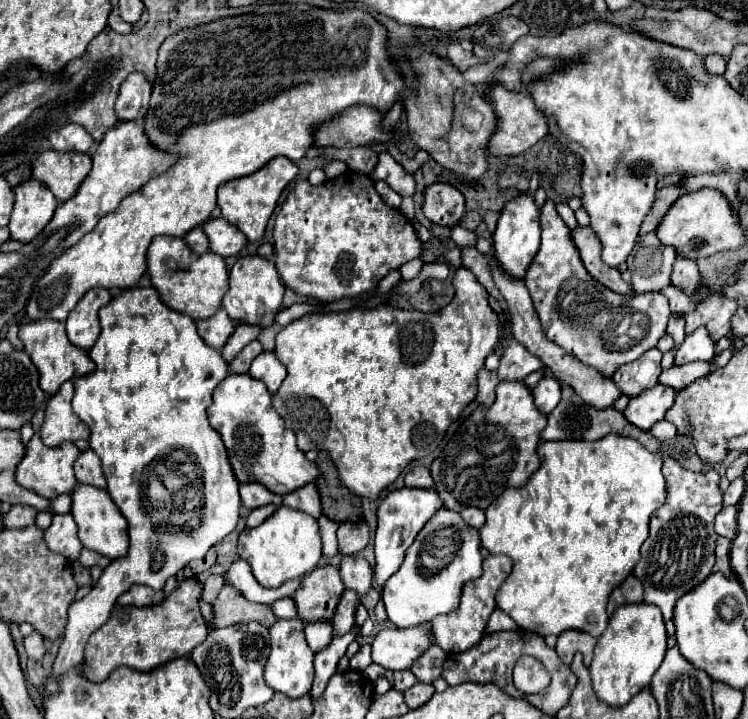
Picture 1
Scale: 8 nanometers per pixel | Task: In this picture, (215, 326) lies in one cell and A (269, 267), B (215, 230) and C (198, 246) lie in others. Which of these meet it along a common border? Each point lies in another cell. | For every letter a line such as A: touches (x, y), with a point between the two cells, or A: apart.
A: touches (227, 314)
B: apart
C: apart

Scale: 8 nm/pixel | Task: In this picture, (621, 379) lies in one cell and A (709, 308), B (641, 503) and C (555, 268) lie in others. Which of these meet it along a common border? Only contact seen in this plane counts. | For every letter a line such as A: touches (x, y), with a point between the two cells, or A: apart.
A: apart
B: apart
C: touches (633, 360)

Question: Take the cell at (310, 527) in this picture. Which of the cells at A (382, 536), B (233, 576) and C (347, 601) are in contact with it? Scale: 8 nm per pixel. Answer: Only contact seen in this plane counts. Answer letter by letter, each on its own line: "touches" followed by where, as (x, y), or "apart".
A: apart
B: touches (259, 582)
C: apart

